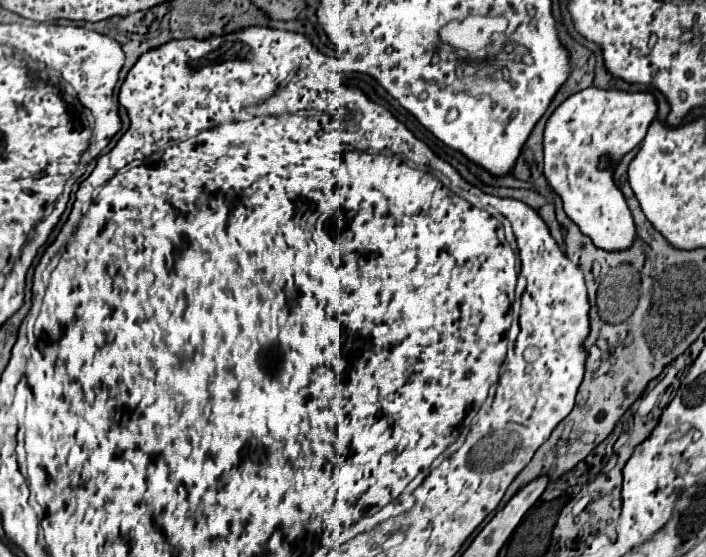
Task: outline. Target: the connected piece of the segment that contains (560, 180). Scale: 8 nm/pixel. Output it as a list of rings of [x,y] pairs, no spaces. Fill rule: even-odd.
[[[587,87],[583,91],[569,95],[547,119],[545,133],[543,133],[545,177],[553,187],[553,191],[561,195],[563,207],[569,219],[577,223],[579,229],[601,249],[607,249],[607,251],[627,249],[635,239],[633,217],[621,189],[613,181],[613,173],[619,161],[641,143],[651,121],[655,119],[655,113],[657,113],[657,103],[651,93],[625,93],[625,91],[611,91],[611,89],[605,91],[597,87]],[[605,157],[609,159],[609,165],[601,167],[601,161]]]

